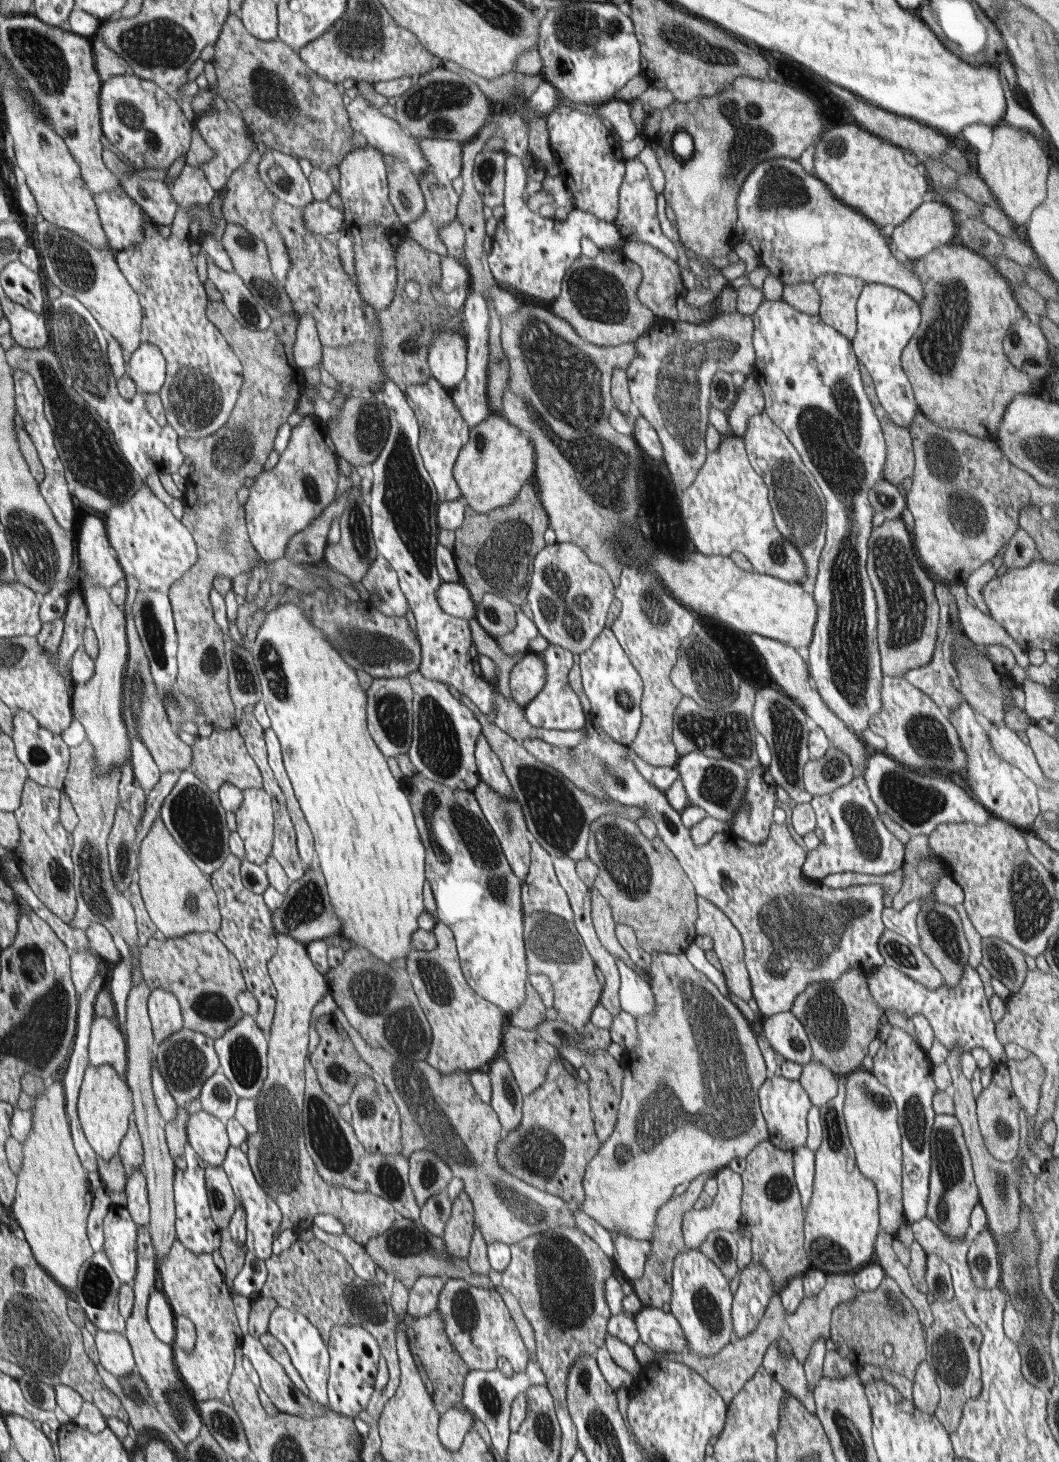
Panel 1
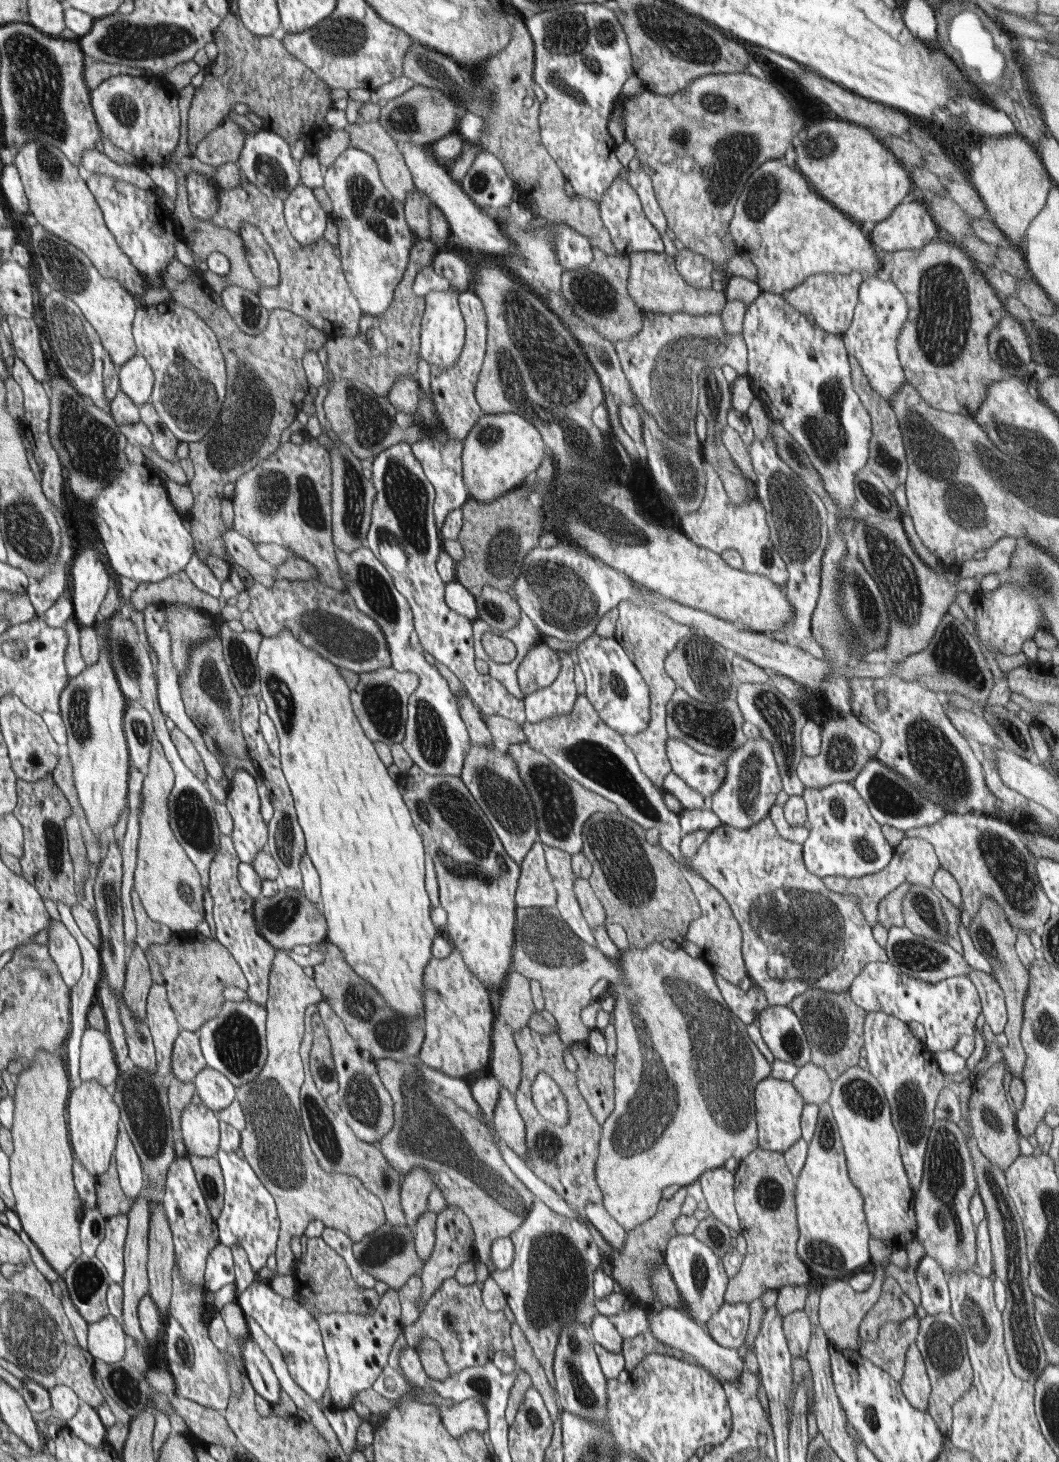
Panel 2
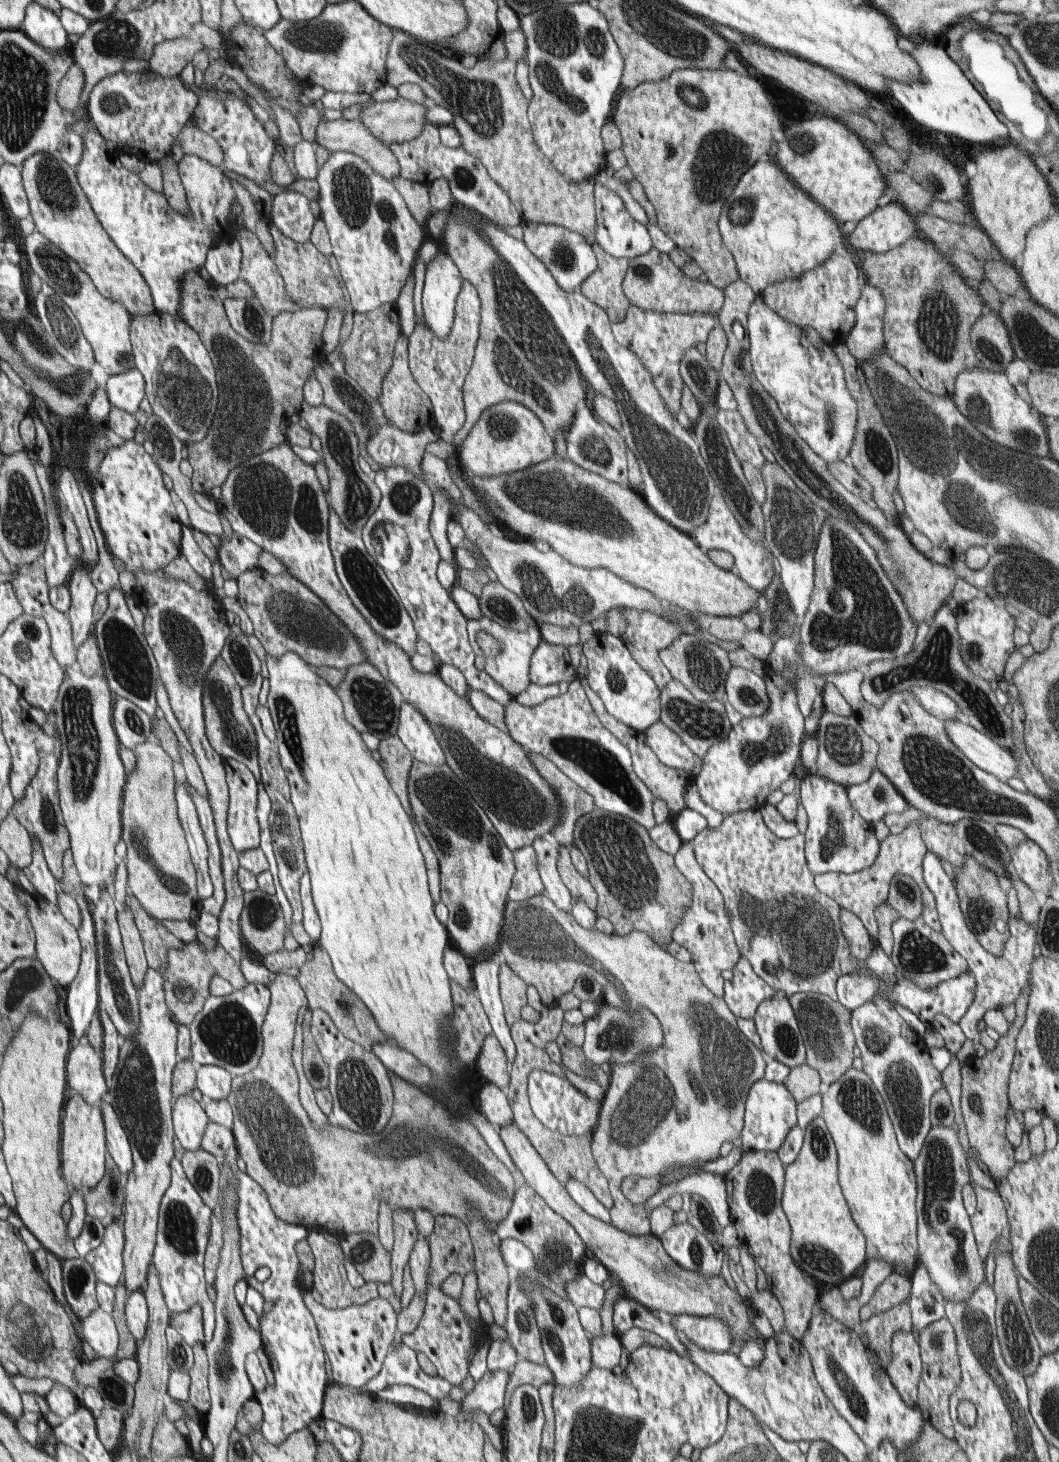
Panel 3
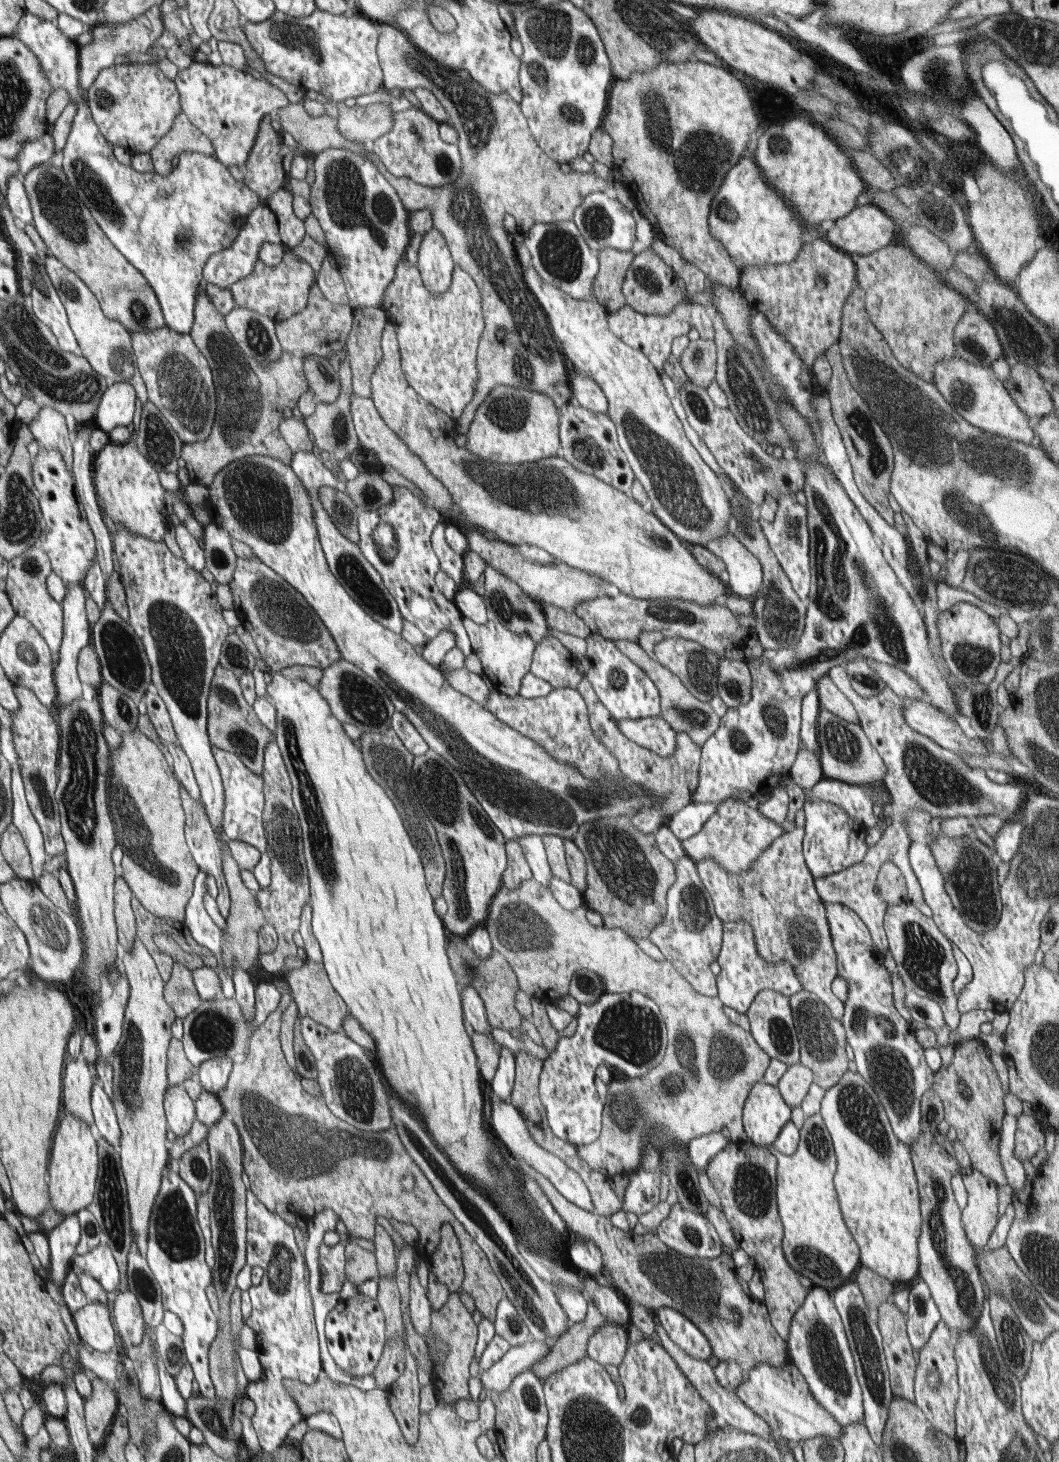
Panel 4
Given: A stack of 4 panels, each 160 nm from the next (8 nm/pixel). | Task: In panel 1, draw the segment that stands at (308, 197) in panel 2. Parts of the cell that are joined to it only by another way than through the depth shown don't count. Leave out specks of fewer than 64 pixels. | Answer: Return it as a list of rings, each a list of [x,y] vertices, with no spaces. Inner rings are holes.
[[[314,200],[310,204],[307,204],[302,208],[302,218],[304,218],[304,226],[306,226],[308,232],[322,236],[342,231],[345,224],[344,214],[340,210],[333,208],[328,201]]]

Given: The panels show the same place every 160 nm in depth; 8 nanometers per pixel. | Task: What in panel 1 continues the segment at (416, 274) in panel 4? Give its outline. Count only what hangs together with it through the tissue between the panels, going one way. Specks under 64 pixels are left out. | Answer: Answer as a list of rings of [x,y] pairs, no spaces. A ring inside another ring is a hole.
[[[471,289],[466,298],[462,310],[467,330],[467,371],[460,384],[457,384],[448,394],[451,396],[456,408],[460,411],[461,417],[467,422],[469,429],[476,427],[480,422],[486,420],[492,410],[487,403],[487,364],[489,359],[488,337],[489,337],[489,310],[487,302],[482,295]]]

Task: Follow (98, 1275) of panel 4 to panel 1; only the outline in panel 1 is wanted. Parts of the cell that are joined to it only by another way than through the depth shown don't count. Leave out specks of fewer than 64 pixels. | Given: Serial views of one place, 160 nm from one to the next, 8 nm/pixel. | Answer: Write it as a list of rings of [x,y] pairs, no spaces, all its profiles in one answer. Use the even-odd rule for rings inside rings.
[[[112,1205],[103,1220],[103,1251],[122,1283],[131,1287],[137,1271],[139,1227],[122,1205]]]

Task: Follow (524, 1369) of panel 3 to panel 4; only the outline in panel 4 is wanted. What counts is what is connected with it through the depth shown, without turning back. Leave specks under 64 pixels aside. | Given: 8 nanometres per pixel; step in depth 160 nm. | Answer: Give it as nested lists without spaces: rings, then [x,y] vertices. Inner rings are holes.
[[[594,1300],[589,1301],[586,1318],[582,1322],[573,1323],[530,1370],[544,1383],[553,1372],[586,1357],[589,1336],[605,1322],[607,1320],[601,1315]]]

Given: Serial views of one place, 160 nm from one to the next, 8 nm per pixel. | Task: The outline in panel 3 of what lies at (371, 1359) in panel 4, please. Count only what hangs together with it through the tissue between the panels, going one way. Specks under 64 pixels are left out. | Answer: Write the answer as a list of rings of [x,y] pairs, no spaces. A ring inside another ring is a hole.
[[[304,1289],[303,1294],[307,1294],[307,1306],[319,1323],[324,1350],[327,1351],[331,1361],[333,1380],[339,1384],[356,1387],[356,1389],[365,1386],[368,1381],[379,1375],[383,1365],[386,1364],[387,1354],[398,1333],[398,1312],[393,1304],[388,1302],[388,1299],[382,1297],[369,1299],[366,1304],[356,1304],[342,1309],[329,1309],[315,1301],[311,1293],[312,1290]]]

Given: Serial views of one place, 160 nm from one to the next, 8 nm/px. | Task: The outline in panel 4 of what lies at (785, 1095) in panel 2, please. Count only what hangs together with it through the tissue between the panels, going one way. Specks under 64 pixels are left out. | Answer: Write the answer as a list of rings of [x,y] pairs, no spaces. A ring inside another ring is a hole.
[[[763,1080],[755,1082],[743,1108],[747,1142],[756,1146],[772,1145],[788,1122],[791,1122],[791,1108],[779,1088]]]

